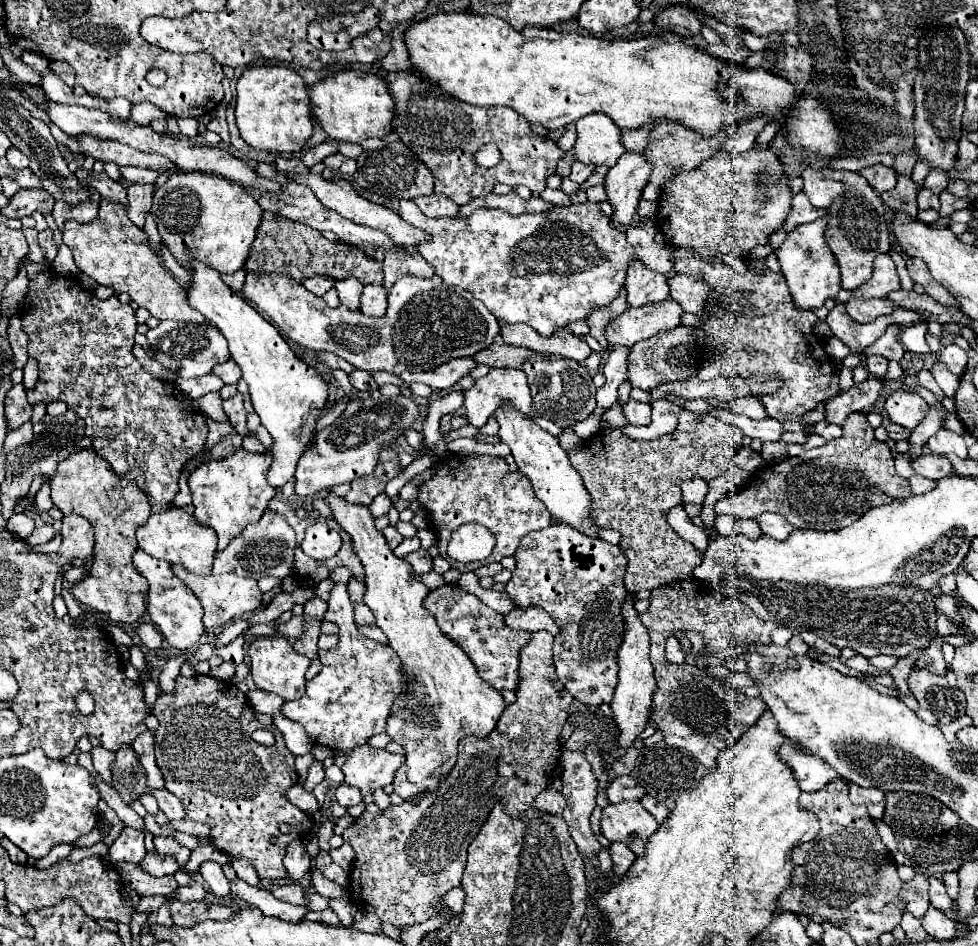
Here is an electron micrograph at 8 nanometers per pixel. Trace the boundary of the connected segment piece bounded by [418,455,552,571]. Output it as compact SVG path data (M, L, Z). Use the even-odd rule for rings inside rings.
M448 455L444 461L438 463L436 475L422 483L418 493L418 501L424 503L424 507L430 513L432 525L438 531L438 545L440 555L448 561L452 567L460 571L474 571L486 563L500 561L502 557L514 555L520 539L534 531L550 525L552 515L548 515L546 507L536 499L536 493L532 489L532 483L526 475L512 473L508 469L508 463L500 457L488 457L488 455L476 455L476 457L460 457L460 455ZM478 521L484 527L488 527L494 537L496 545L492 555L484 563L460 563L448 557L448 543L452 531L456 531L462 523Z

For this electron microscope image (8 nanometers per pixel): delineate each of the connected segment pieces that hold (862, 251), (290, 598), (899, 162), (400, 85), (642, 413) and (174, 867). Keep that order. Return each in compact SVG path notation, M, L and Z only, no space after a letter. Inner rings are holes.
M824 167L826 177L836 181L852 183L852 187L842 195L842 201L834 201L832 207L828 207L830 221L826 229L826 241L840 265L842 273L842 289L854 291L856 287L862 287L872 277L872 261L876 255L890 251L890 233L888 233L888 217L892 215L890 207L884 205L880 195L868 185L868 181L852 171L836 171L830 167Z
M296 589L296 591L292 591L292 593L282 591L282 593L278 593L278 595L272 599L272 603L270 603L268 607L256 609L254 615L248 617L248 619L250 619L250 623L268 623L268 621L274 621L274 619L278 619L284 611L290 611L292 605L296 605L296 603L304 605L308 599L312 599L312 595L314 595L312 589L308 589L308 593L304 593L304 589Z
M912 147L912 149L908 149L908 151L900 153L900 155L896 155L896 161L894 161L892 167L894 167L894 171L898 171L900 175L908 175L908 173L912 173L916 161L918 161L916 147Z
M414 71L388 73L386 81L396 101L396 115L392 121L394 131L402 135L404 145L410 147L432 171L434 191L446 195L458 205L466 205L470 199L492 193L498 183L512 187L526 185L532 193L540 195L546 189L546 179L556 173L556 165L564 157L564 151L556 141L538 137L530 123L510 107L480 109L460 103L442 93L438 85L420 79ZM488 141L494 141L502 153L502 163L492 169L478 167L472 161L472 155Z
M628 401L624 407L622 407L626 419L632 423L632 425L650 425L650 405L648 403L638 403L638 401Z
M148 853L144 857L144 863L140 863L140 867L144 871L148 871L150 875L156 875L156 877L164 877L164 875L174 875L180 867L178 863L172 859L172 857L162 857L162 855L156 855L156 853Z

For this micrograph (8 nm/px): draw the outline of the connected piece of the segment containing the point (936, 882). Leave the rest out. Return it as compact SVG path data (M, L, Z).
M930 877L928 881L930 881L930 889L928 889L928 893L930 893L930 903L932 903L932 907L936 907L936 909L940 909L940 911L950 909L954 903L952 903L952 899L948 897L942 879Z

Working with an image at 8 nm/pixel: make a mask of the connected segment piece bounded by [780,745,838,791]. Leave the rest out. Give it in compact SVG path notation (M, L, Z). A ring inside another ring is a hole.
M790 745L780 747L780 757L788 763L788 767L792 767L802 791L818 791L820 787L838 777L838 773L830 765L814 755L800 753Z

